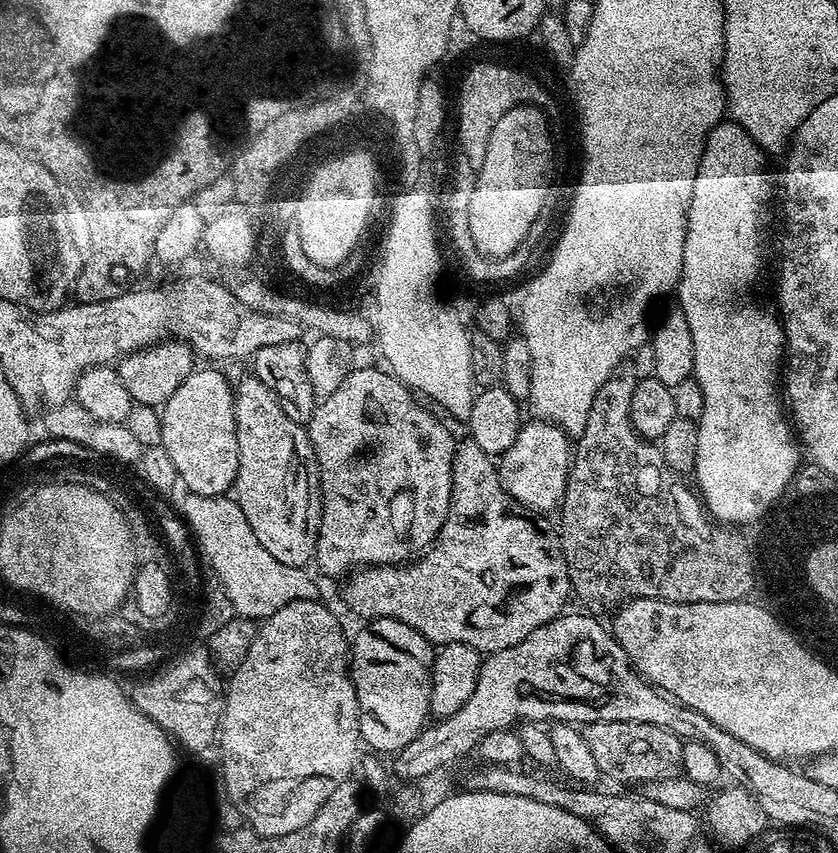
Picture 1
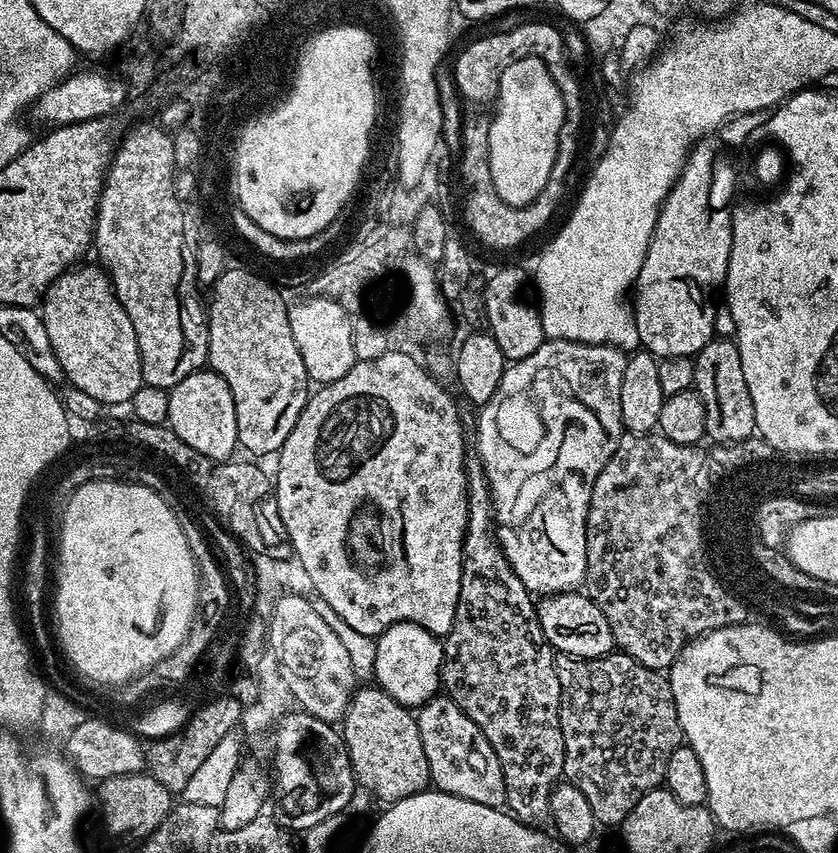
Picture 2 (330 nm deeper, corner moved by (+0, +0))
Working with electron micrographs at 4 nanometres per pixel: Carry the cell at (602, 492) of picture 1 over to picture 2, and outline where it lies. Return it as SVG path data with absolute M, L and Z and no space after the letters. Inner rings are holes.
M659 434L621 435L610 462L606 462L594 482L586 518L586 595L596 603L598 610L602 610L602 614L606 614L616 638L615 647L642 662L642 666L657 670L671 668L678 654L696 636L705 636L710 630L725 628L733 624L732 620L740 621L740 616L744 616L744 612L740 612L740 604L736 604L736 600L728 600L728 596L724 596L724 592L712 584L712 576L708 576L708 572L704 572L704 564L700 564L700 552L696 552L696 548L700 548L700 524L696 524L696 496L692 496L692 484L688 484L688 480L692 480L692 472L696 472L696 464L700 464L700 460L688 452L690 447L691 444L675 444Z

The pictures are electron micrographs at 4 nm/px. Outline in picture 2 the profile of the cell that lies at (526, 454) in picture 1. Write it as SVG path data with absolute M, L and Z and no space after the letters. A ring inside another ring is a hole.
M545 339L542 346L538 346L538 350L534 350L534 354L530 354L530 358L522 358L521 360L511 361L505 367L502 374L502 382L498 382L498 390L494 390L494 394L479 409L480 417L476 420L476 448L475 455L479 456L482 466L486 470L486 478L488 485L492 488L492 498L494 504L494 531L496 539L500 541L500 548L504 551L504 557L508 559L512 572L518 574L518 578L522 578L522 582L528 586L528 591L533 594L539 594L541 597L553 596L556 592L570 592L579 589L584 584L584 575L586 574L586 518L588 517L588 507L590 506L590 494L594 482L598 478L598 474L606 466L606 462L610 462L610 458L614 454L614 450L618 446L622 433L625 431L622 420L622 411L619 406L619 398L621 397L622 376L626 374L629 357L626 355L625 349L615 348L612 344L583 344L582 342L570 342L569 340L550 340Z

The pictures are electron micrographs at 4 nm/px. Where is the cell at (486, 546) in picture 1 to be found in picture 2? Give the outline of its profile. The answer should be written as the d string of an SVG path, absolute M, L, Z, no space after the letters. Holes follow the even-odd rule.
M583 591L556 592L553 596L543 597L536 604L536 617L540 620L545 640L557 653L593 660L613 651L616 638L612 633L611 623Z

